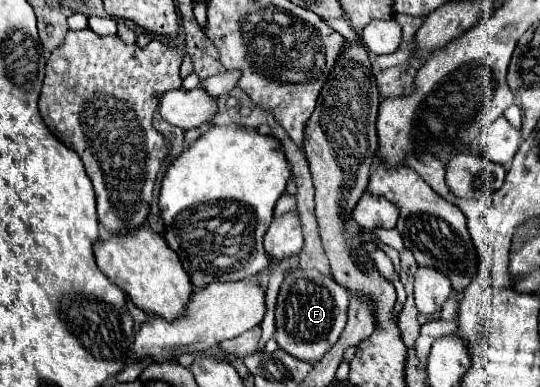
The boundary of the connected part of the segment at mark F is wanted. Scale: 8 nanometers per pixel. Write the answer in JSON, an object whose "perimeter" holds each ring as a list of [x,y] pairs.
{"perimeter":[[[296,269],[286,275],[282,281],[278,299],[276,299],[276,333],[280,349],[302,359],[314,361],[322,359],[326,351],[338,341],[340,333],[346,327],[350,293],[338,285],[330,275],[322,275],[316,269]]]}

